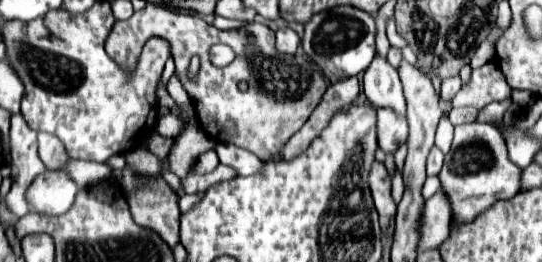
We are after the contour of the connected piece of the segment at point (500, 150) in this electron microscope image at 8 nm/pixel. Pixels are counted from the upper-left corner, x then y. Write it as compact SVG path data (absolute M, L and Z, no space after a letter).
M479 121L455 127L455 139L451 151L445 155L439 179L441 189L451 199L453 219L457 223L471 221L495 201L511 199L521 191L521 169L509 161L505 139L495 125Z

